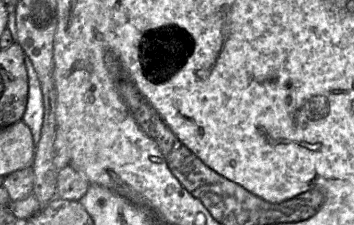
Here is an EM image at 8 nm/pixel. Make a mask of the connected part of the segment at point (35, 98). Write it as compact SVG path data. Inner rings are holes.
M26 55L24 60L28 75L28 99L21 121L29 127L36 147L41 138L43 124L43 96L40 81L31 60Z

